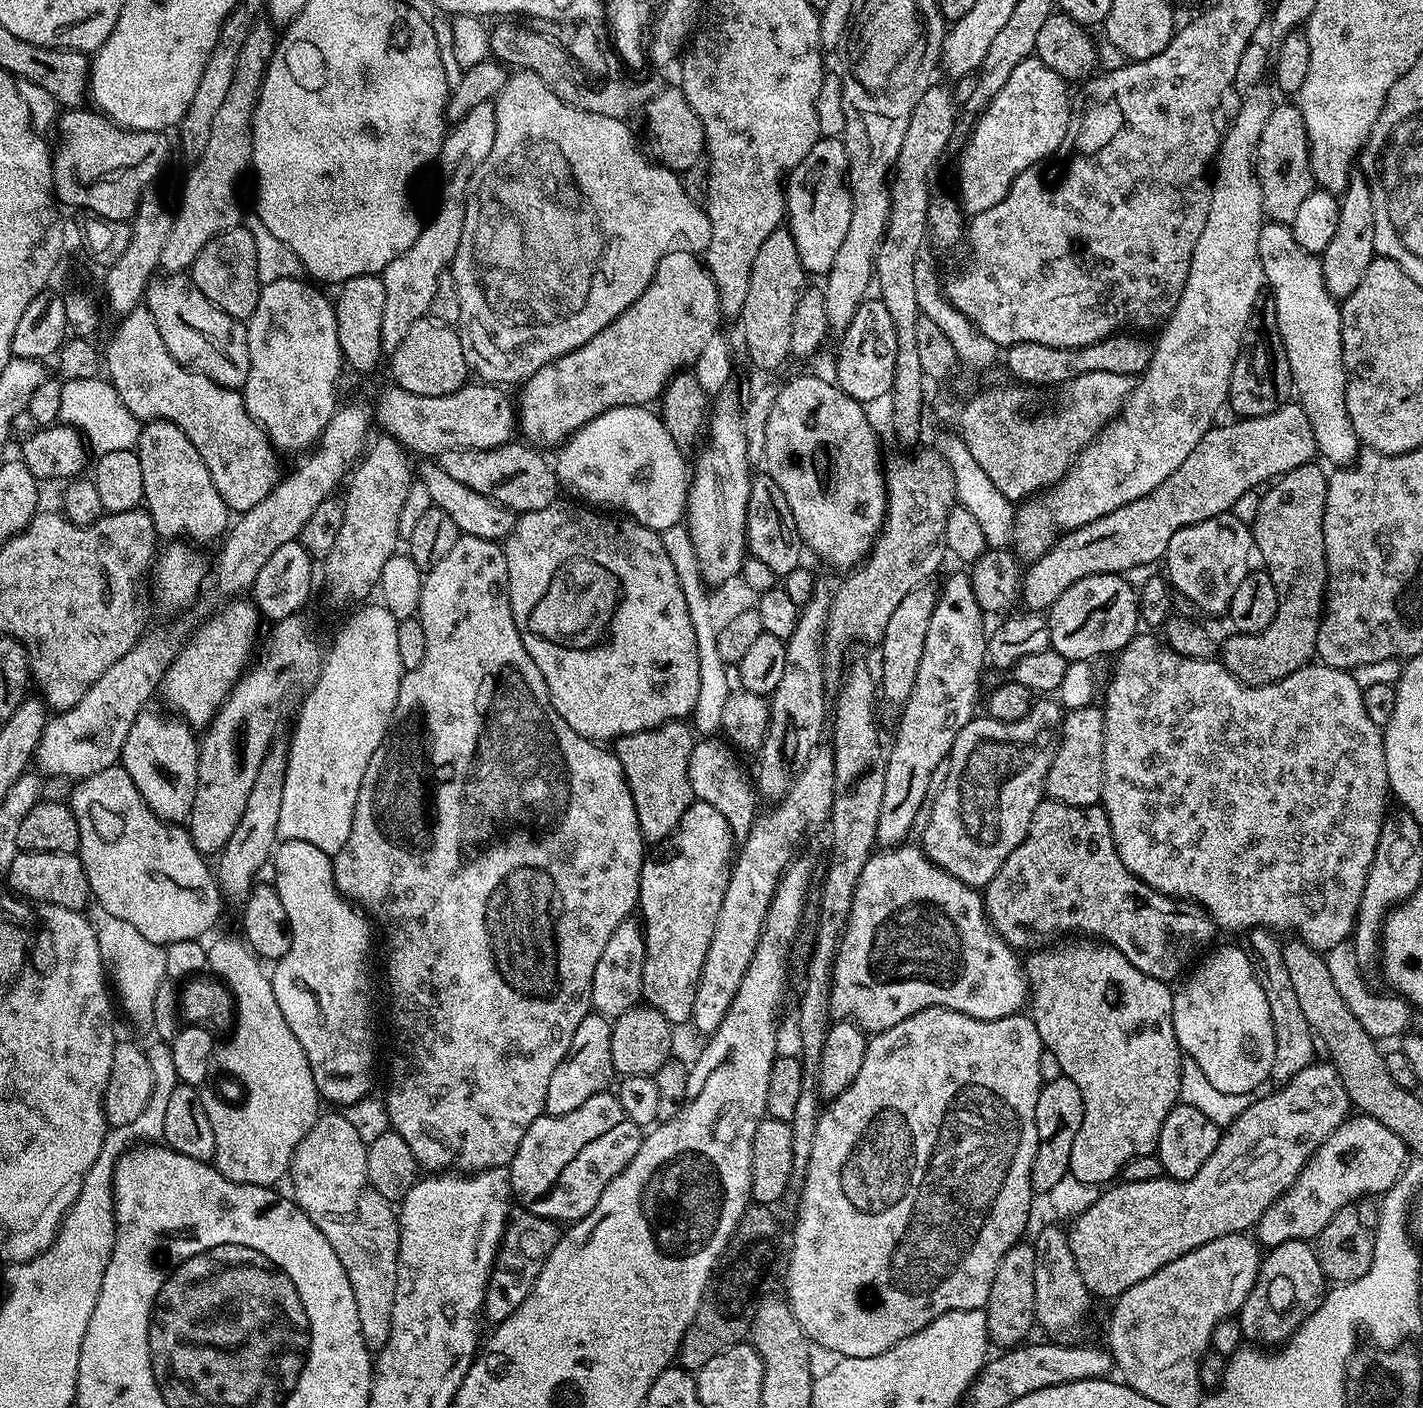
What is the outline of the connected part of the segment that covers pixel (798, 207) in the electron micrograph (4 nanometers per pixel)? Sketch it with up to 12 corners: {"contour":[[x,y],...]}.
{"contour":[[826,136],[786,177],[786,227],[827,277],[850,226],[848,155]]}

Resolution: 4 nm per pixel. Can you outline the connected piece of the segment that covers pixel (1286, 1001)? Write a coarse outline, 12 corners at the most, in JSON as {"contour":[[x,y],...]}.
{"contour":[[1243,933],[1266,994],[1276,1047],[1271,1079],[1287,1082],[1317,1059],[1277,933]]}

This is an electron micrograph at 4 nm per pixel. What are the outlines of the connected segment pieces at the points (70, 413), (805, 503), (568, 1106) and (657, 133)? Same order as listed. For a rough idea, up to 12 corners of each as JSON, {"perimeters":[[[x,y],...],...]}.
{"perimeters":[[[107,378],[64,380],[59,423],[93,453],[135,449],[141,421]],[[779,385],[767,475],[809,553],[851,570],[888,489],[865,405]],[[582,1018],[544,1103],[570,1114],[609,1091],[612,1025]],[[679,86],[643,104],[639,135],[683,174],[705,155],[704,127]]]}

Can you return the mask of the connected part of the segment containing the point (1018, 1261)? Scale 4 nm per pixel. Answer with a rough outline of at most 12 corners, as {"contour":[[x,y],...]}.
{"contour":[[1031,1243],[1006,1250],[986,1305],[988,1339],[1017,1347],[1036,1324]]}

